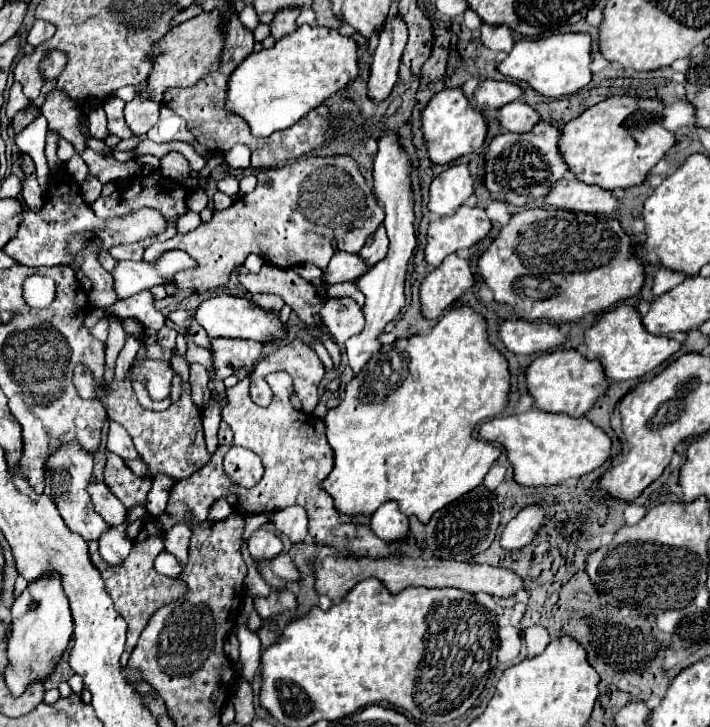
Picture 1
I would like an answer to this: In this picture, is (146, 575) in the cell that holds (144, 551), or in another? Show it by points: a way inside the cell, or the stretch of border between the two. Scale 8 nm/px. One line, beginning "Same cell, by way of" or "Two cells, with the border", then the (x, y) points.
Same cell, by way of (145, 563)

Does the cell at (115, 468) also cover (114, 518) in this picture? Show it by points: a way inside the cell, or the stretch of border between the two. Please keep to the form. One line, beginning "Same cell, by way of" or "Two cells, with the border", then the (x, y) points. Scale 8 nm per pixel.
Two cells, with the border (104, 482), (108, 486), (108, 489), (110, 489), (110, 491), (129, 510)

